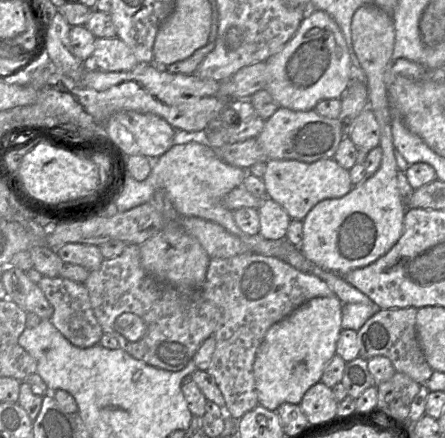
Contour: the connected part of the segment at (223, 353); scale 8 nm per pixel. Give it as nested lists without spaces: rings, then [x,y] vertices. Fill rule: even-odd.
[[[244,253],[229,258],[212,258],[209,261],[206,278],[201,289],[204,298],[220,310],[221,318],[220,325],[213,334],[216,347],[206,372],[214,378],[220,389],[225,399],[229,416],[239,420],[246,412],[259,404],[255,388],[253,364],[267,330],[310,299],[336,295],[318,277],[301,272],[285,261],[273,256]]]

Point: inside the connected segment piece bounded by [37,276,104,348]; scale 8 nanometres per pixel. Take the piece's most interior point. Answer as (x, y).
(73, 316)

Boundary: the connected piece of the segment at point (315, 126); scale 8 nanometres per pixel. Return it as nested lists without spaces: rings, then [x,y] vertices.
[[[279,107],[265,120],[262,131],[256,137],[265,159],[297,160],[312,163],[333,158],[341,140],[345,137],[338,119],[319,115],[314,109],[293,111]]]

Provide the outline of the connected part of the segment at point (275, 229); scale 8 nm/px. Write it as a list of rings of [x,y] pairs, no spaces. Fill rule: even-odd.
[[[263,198],[258,209],[260,231],[259,234],[270,240],[283,240],[291,222],[286,211],[270,198]]]

